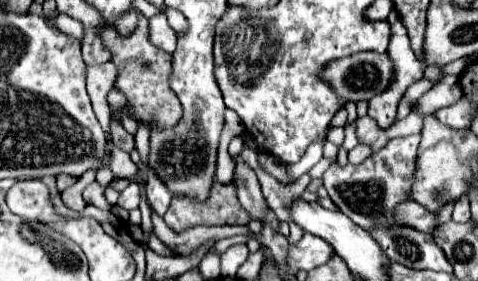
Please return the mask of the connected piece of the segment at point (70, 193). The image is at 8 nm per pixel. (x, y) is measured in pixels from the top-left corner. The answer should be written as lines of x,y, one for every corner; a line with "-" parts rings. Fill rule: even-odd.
92,170
86,172
74,186
70,186
70,188
66,188
66,190
62,192
62,202
64,202
70,210
76,210
76,212
84,210
84,208
86,208
86,202
82,200
82,190
84,190
88,184
92,184
94,178
96,178
96,174
94,174

